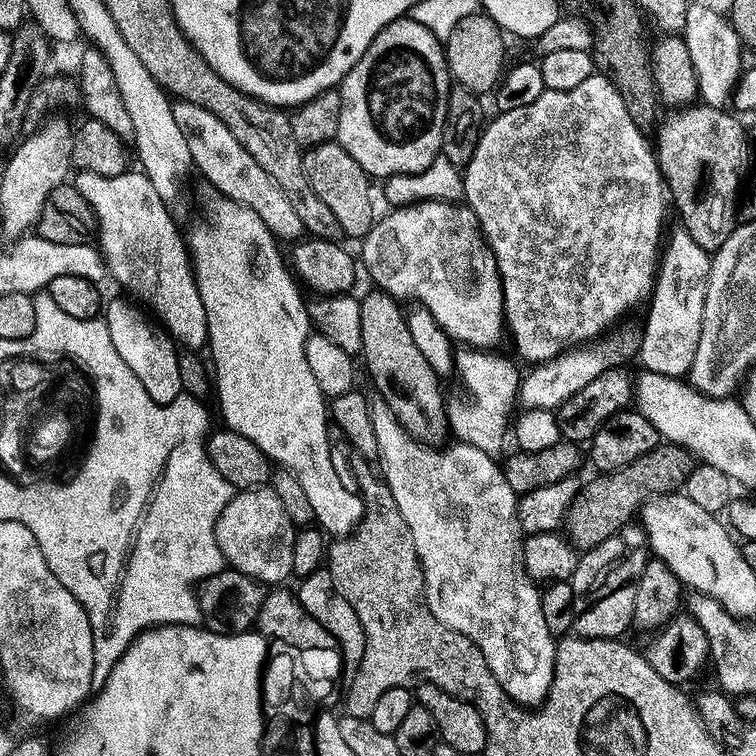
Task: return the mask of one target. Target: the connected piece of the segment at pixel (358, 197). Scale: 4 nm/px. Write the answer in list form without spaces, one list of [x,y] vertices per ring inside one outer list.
[[[338,142],[324,144],[322,147],[309,149],[305,153],[304,164],[310,186],[314,186],[314,194],[318,194],[318,198],[322,198],[334,218],[338,218],[338,226],[342,226],[345,237],[365,238],[370,235],[378,221],[376,204],[372,201],[373,181],[362,170],[362,166],[351,158],[349,152]]]

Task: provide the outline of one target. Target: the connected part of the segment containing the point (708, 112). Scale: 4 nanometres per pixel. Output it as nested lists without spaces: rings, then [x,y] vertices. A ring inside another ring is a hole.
[[[687,106],[668,113],[658,128],[660,145],[657,143],[654,148],[660,172],[682,216],[683,229],[702,250],[713,256],[740,224],[739,196],[748,159],[748,132],[740,125],[739,115],[731,116],[732,112],[723,108]],[[705,173],[708,174],[708,196],[704,202],[694,202]]]

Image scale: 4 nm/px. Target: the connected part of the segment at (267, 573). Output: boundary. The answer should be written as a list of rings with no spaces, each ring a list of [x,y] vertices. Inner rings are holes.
[[[268,486],[237,491],[216,523],[218,546],[227,567],[265,586],[283,585],[280,583],[292,576],[297,531],[296,525],[290,522],[286,509],[282,507],[278,494],[274,494]]]

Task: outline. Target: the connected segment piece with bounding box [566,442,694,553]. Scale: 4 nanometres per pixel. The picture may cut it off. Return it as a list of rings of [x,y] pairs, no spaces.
[[[661,443],[650,454],[638,458],[623,472],[600,474],[596,481],[585,483],[584,489],[570,508],[566,521],[566,535],[581,553],[602,546],[610,538],[620,535],[623,528],[629,527],[632,520],[641,515],[644,505],[659,496],[679,493],[691,477],[694,457],[686,449],[670,443]]]

